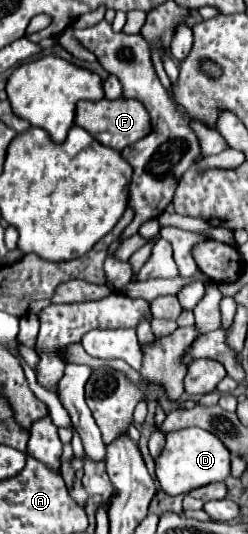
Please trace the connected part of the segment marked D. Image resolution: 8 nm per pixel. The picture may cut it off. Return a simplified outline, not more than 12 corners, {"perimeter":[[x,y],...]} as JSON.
{"perimeter":[[200,427],[166,435],[156,459],[168,495],[224,481],[226,445]]}

